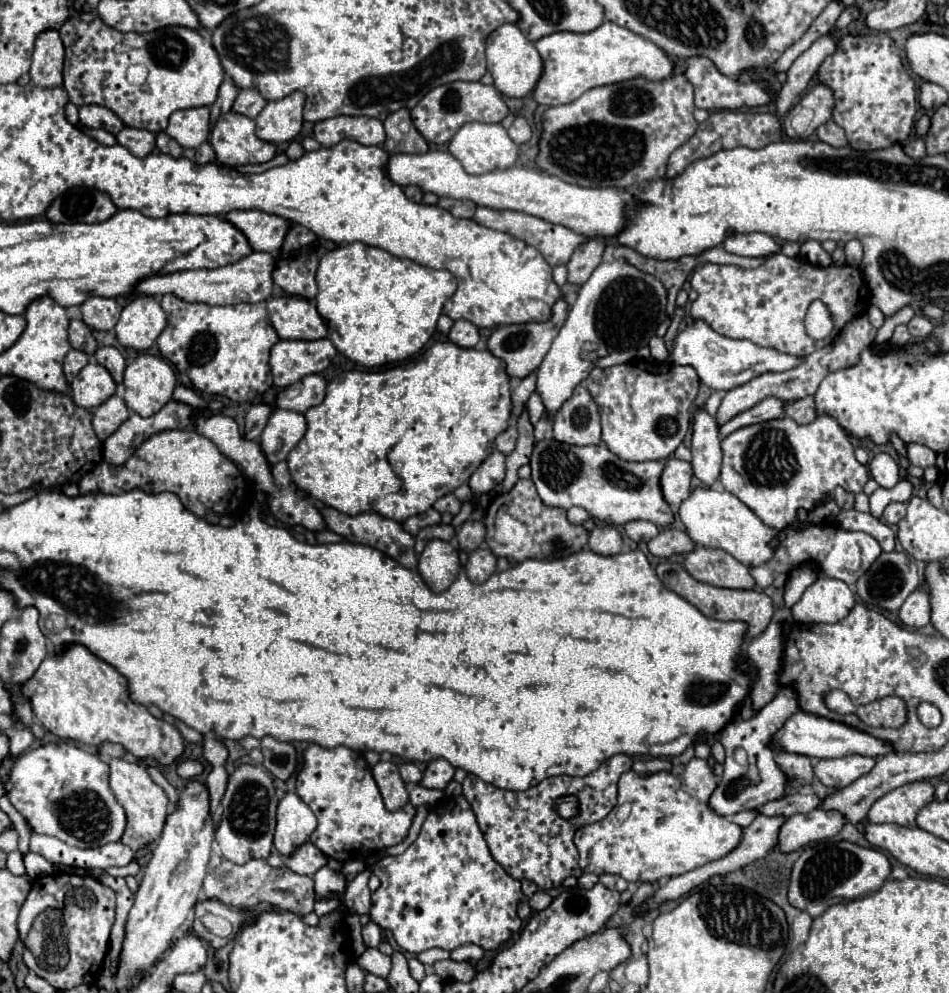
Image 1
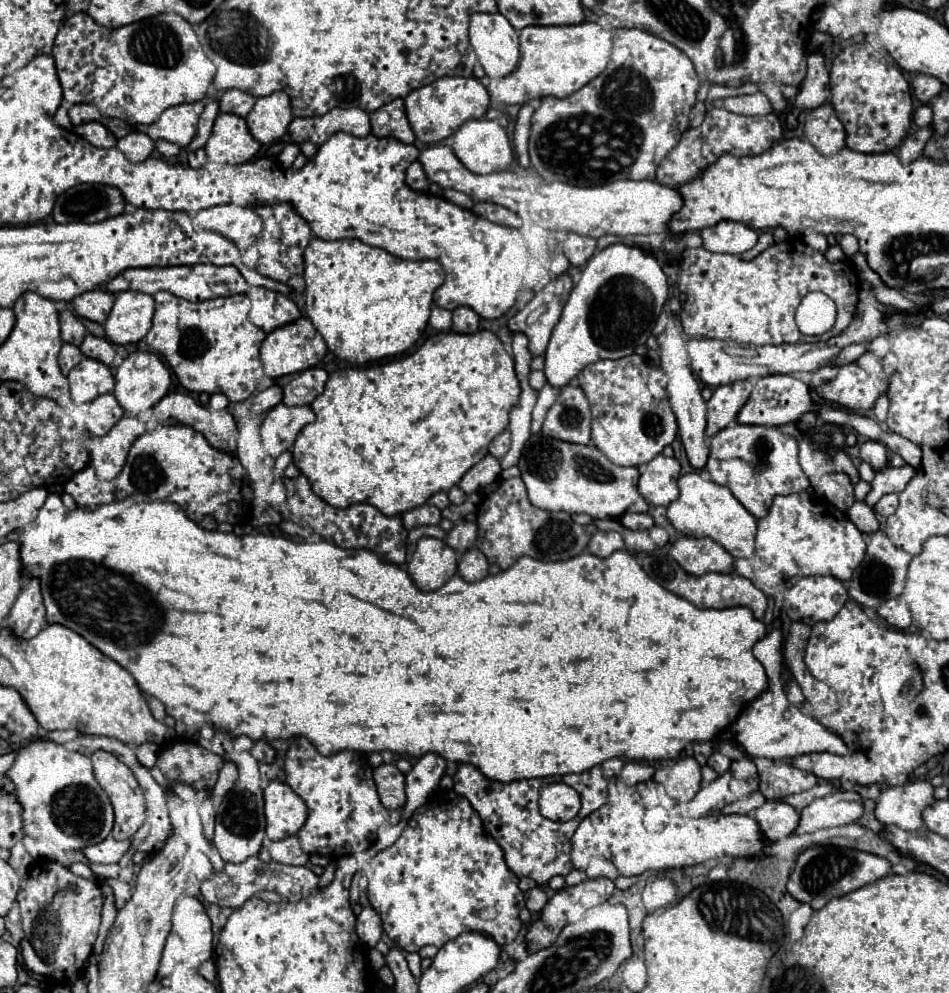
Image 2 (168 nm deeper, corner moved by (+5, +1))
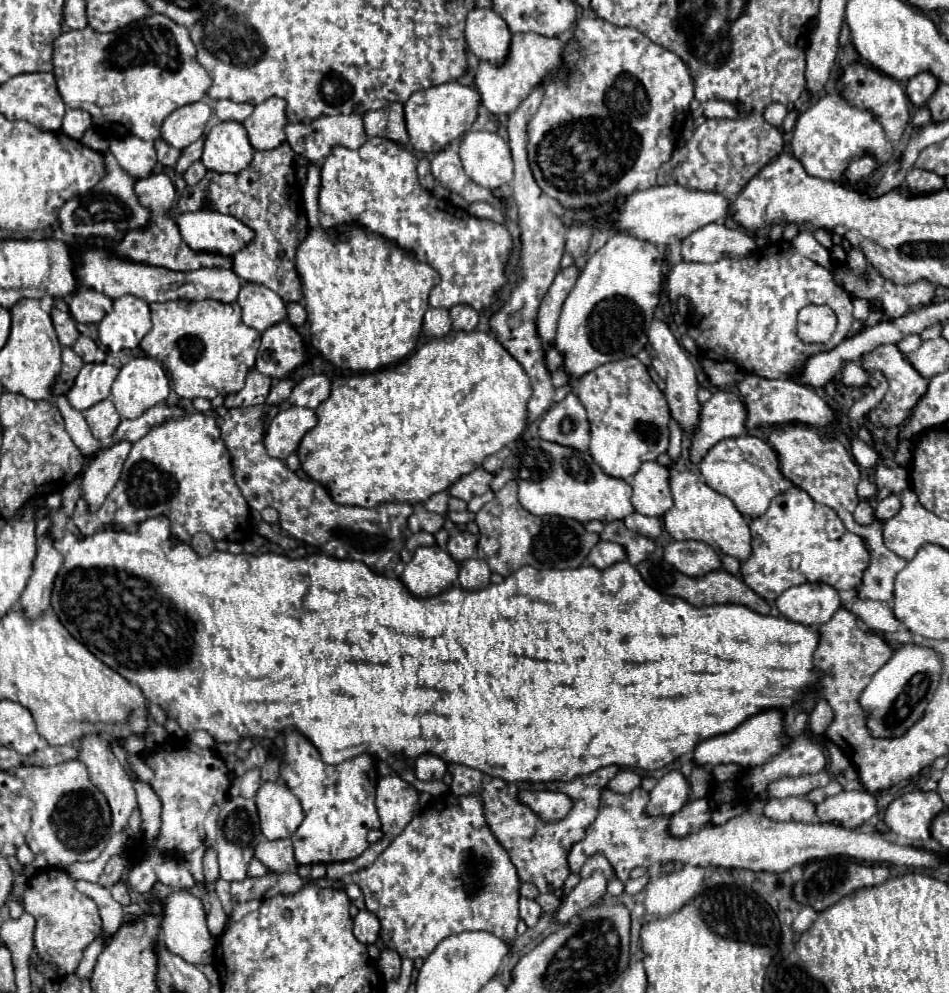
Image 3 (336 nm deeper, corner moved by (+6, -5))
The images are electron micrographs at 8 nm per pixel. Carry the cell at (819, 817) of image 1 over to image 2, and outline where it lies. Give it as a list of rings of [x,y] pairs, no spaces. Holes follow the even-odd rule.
[[[834,791],[828,797],[812,801],[808,807],[800,811],[800,825],[796,827],[794,835],[848,825],[854,823],[860,815],[862,815],[862,805],[858,793]]]

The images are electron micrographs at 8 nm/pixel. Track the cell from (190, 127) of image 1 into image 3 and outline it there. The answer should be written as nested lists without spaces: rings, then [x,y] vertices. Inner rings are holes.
[[[201,99],[175,109],[161,127],[161,137],[175,149],[185,149],[189,143],[203,137],[209,119],[213,117],[211,103]]]

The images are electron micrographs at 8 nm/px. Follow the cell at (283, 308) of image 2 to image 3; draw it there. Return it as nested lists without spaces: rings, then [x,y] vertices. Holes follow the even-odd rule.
[[[243,283],[237,305],[241,307],[243,323],[259,333],[287,317],[285,301],[275,291],[259,283]]]

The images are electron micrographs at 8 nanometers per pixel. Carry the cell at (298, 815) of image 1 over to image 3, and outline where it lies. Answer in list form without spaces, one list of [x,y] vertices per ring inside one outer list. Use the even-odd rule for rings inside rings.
[[[265,781],[255,795],[259,827],[265,839],[289,839],[303,819],[295,795],[285,783]]]

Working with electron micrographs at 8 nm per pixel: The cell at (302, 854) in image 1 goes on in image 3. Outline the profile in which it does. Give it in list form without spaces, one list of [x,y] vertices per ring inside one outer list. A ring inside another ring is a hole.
[[[263,839],[257,843],[253,857],[259,863],[263,863],[263,867],[267,871],[275,871],[275,873],[293,871],[293,867],[295,867],[293,847],[291,847],[289,839],[273,839],[273,841]]]

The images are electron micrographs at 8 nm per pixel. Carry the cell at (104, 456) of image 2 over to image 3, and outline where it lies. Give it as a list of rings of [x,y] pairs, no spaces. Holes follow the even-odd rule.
[[[121,441],[109,449],[103,449],[89,461],[83,473],[83,495],[81,495],[89,511],[97,511],[111,493],[111,489],[115,487],[115,483],[119,481],[129,449],[131,445]]]

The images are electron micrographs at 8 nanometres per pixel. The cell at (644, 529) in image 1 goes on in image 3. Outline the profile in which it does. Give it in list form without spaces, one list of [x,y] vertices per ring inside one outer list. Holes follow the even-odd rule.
[[[631,513],[623,521],[625,521],[625,527],[629,531],[641,533],[647,539],[655,539],[661,533],[661,523],[659,523],[657,517],[647,517],[647,515],[641,515],[641,513]]]

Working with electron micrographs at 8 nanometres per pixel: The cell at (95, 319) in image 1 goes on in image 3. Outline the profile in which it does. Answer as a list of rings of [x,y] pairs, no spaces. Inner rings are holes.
[[[81,287],[71,295],[69,311],[77,323],[97,325],[111,311],[111,301],[99,291]]]

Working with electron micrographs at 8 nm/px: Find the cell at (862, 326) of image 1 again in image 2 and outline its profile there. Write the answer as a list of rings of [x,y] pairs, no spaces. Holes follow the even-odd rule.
[[[736,381],[730,385],[720,385],[714,389],[712,399],[708,401],[708,427],[706,435],[712,437],[724,429],[730,421],[736,419],[742,405],[752,393],[752,381]]]

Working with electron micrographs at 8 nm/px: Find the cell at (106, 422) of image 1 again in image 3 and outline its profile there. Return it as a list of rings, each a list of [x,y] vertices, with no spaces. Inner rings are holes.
[[[109,399],[95,403],[93,407],[83,411],[83,417],[87,421],[87,425],[91,427],[93,435],[101,441],[101,443],[109,443],[111,435],[115,433],[117,425],[119,425],[119,415],[113,407],[113,403]]]

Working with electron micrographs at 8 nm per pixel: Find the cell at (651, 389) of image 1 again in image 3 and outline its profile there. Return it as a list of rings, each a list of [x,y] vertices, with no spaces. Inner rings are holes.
[[[637,357],[603,363],[583,375],[577,385],[577,397],[589,417],[587,451],[605,475],[629,481],[641,463],[655,461],[657,455],[667,451],[667,425],[671,419],[667,401]]]

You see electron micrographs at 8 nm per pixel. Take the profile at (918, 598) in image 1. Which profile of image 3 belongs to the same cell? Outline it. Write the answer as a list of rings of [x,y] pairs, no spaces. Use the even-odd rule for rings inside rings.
[[[853,597],[851,603],[843,603],[843,609],[853,613],[871,631],[877,631],[877,633],[895,633],[899,627],[899,621],[891,613],[889,603],[883,603],[883,601]]]

